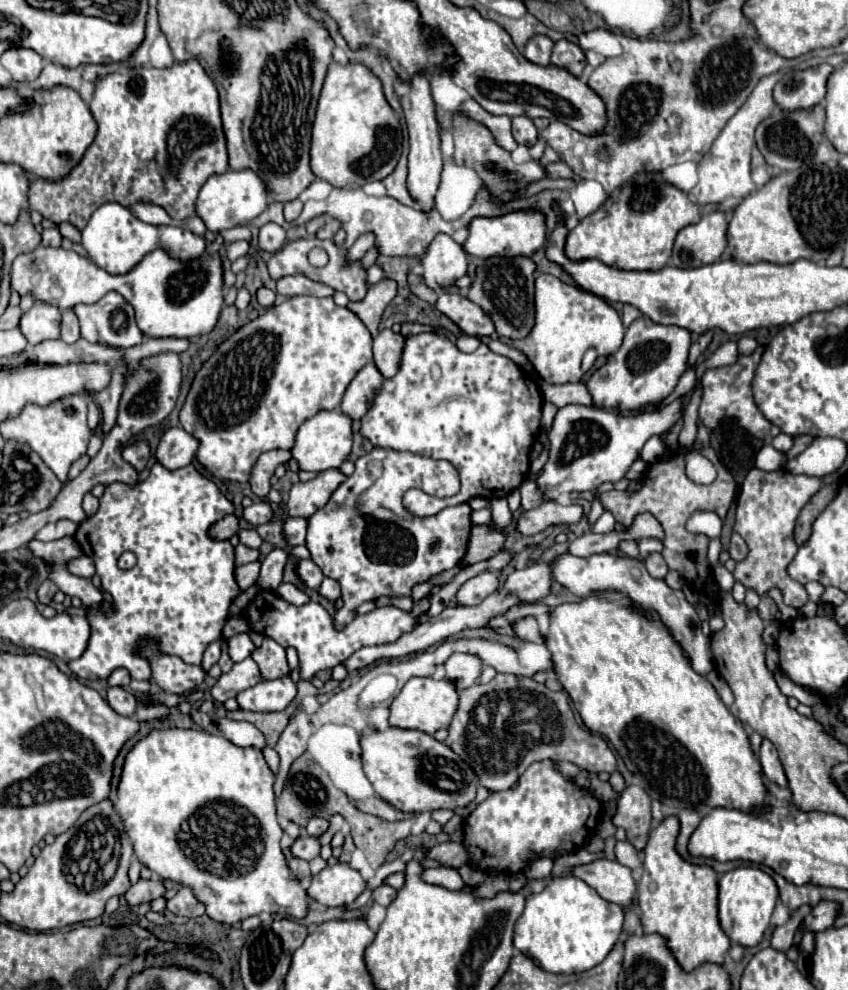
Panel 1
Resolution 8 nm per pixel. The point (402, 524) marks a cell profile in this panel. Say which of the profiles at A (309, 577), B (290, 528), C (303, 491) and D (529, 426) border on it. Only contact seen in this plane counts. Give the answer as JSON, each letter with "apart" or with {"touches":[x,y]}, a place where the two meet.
{"A":{"touches":[318,566]},"B":{"touches":[306,532]},"C":{"touches":[328,500]},"D":{"touches":[430,457]}}

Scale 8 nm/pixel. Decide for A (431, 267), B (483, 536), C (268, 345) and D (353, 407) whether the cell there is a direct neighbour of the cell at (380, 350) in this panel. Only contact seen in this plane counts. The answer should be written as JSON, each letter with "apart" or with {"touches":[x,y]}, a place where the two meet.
{"A":"apart","B":"apart","C":{"touches":[372,349]},"D":{"touches":[378,370]}}

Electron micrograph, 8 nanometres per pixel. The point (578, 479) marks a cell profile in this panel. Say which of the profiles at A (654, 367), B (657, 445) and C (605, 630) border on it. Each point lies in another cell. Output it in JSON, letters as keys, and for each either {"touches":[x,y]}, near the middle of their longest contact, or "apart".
{"A":{"touches":[649,405]},"B":{"touches":[647,441]},"C":"apart"}

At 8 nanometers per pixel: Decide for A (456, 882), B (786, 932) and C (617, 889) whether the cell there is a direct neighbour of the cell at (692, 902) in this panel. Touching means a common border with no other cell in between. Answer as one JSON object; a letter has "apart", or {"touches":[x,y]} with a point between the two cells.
{"A":"apart","B":"apart","C":{"touches":[636,889]}}

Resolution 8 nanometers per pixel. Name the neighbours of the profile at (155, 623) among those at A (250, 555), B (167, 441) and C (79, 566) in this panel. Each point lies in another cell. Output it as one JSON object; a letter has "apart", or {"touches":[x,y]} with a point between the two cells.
{"A":{"touches":[234,557]},"B":{"touches":[172,470]},"C":{"touches":[93,561]}}

